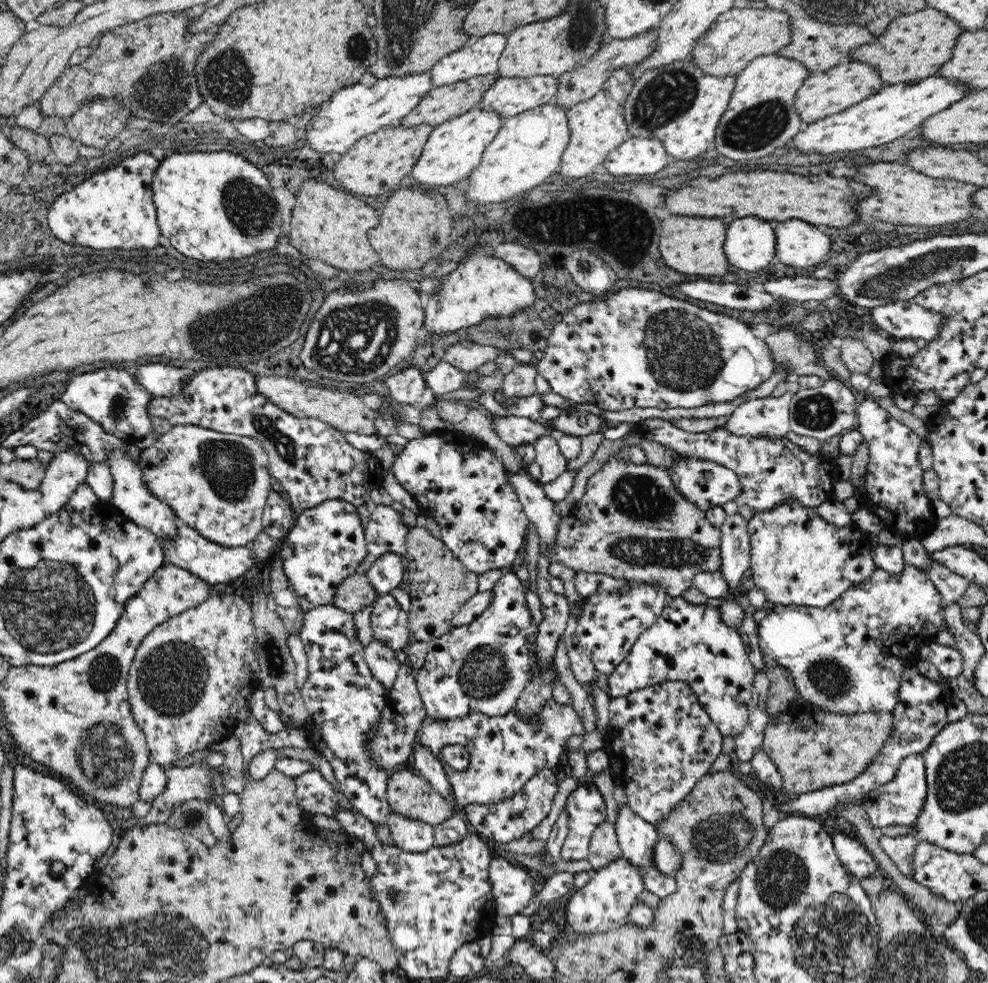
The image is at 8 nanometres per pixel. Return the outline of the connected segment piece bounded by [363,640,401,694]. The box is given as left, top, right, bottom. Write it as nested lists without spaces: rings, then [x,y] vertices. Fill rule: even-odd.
[[[372,640],[364,649],[364,658],[368,663],[372,676],[389,692],[394,689],[396,676],[401,668],[396,654],[377,640]]]

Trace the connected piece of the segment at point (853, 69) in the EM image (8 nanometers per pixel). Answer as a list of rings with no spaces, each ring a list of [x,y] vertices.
[[[840,62],[827,72],[811,73],[807,80],[804,80],[800,90],[796,91],[794,105],[801,122],[812,124],[831,114],[842,112],[854,106],[856,102],[862,102],[870,94],[876,94],[878,88],[880,88],[880,78],[870,66],[858,62],[850,62],[850,64]]]

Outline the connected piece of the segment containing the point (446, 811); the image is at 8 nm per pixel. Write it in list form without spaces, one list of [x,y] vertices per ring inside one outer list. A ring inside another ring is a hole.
[[[411,768],[390,773],[387,780],[387,801],[392,813],[433,827],[456,814],[452,799],[434,790],[426,777]]]

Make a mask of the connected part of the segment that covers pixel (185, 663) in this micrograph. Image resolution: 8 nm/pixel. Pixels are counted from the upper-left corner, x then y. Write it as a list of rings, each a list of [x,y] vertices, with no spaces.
[[[231,592],[226,595],[213,595],[209,600],[202,602],[202,604],[184,611],[185,612],[166,620],[158,627],[155,627],[154,630],[150,632],[150,635],[140,642],[127,680],[129,702],[130,707],[132,707],[132,713],[134,713],[134,719],[138,721],[138,724],[142,727],[142,731],[144,731],[144,735],[146,735],[147,747],[150,751],[152,762],[163,768],[177,767],[180,760],[188,758],[193,752],[204,750],[206,747],[222,742],[222,740],[232,735],[236,726],[238,726],[238,716],[242,710],[248,709],[254,692],[262,685],[259,679],[260,665],[258,664],[256,651],[254,649],[257,635],[253,622],[253,611],[246,596],[236,596]]]

